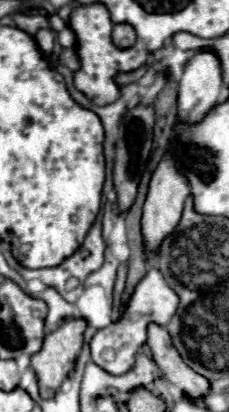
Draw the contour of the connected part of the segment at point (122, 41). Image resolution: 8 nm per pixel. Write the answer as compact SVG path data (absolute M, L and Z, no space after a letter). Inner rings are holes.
M114 25L112 29L112 41L118 49L128 49L136 41L136 31L130 25Z

